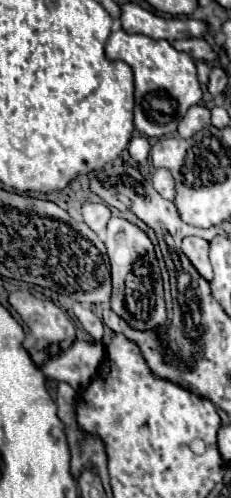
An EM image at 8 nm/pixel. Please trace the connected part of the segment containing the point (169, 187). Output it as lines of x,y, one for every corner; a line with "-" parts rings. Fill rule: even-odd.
157,169
151,177
151,185
161,197
165,197
165,199
175,197
175,183
173,183
173,177
167,169

